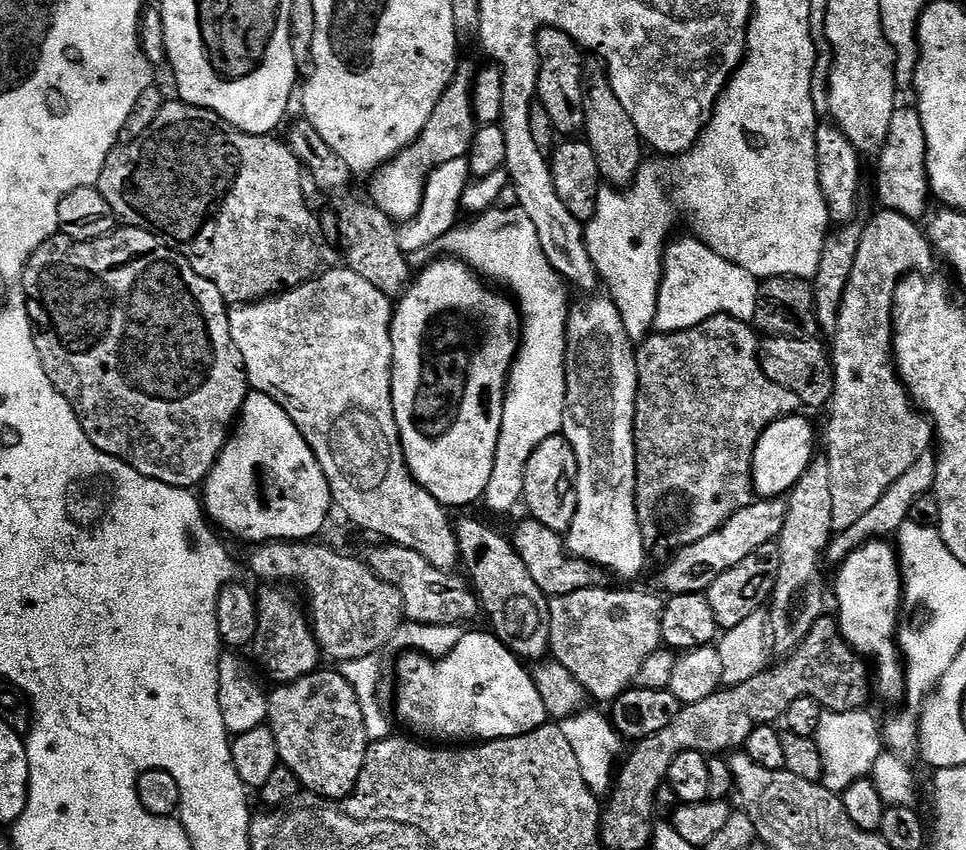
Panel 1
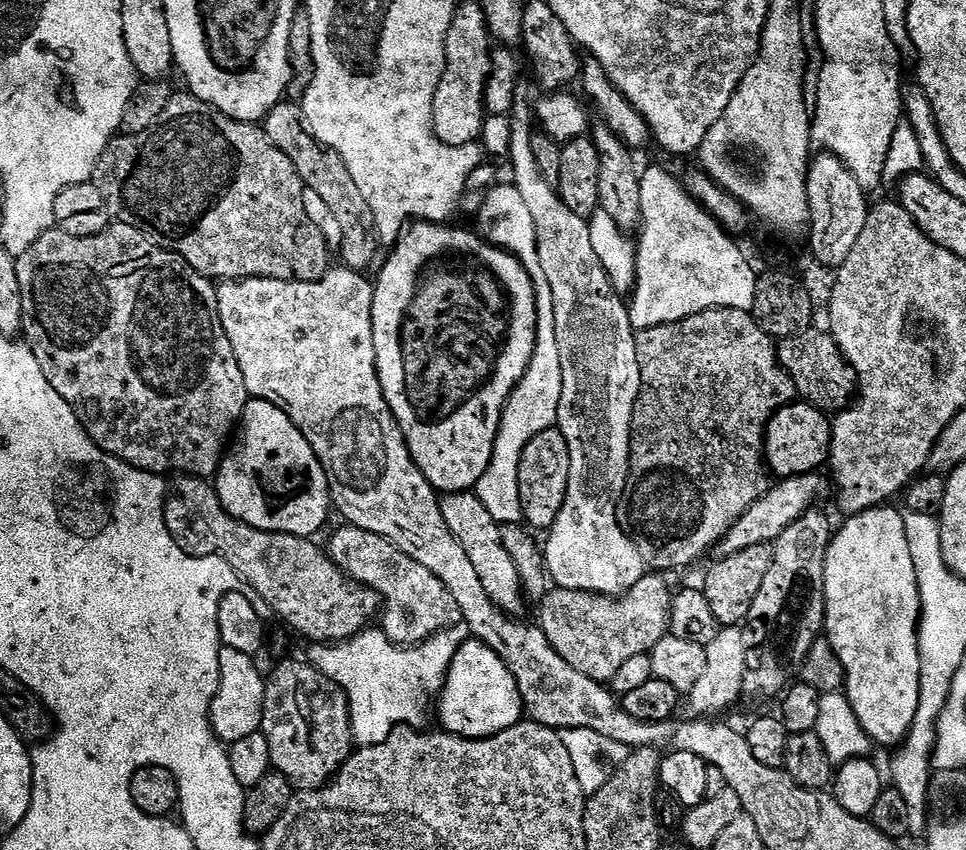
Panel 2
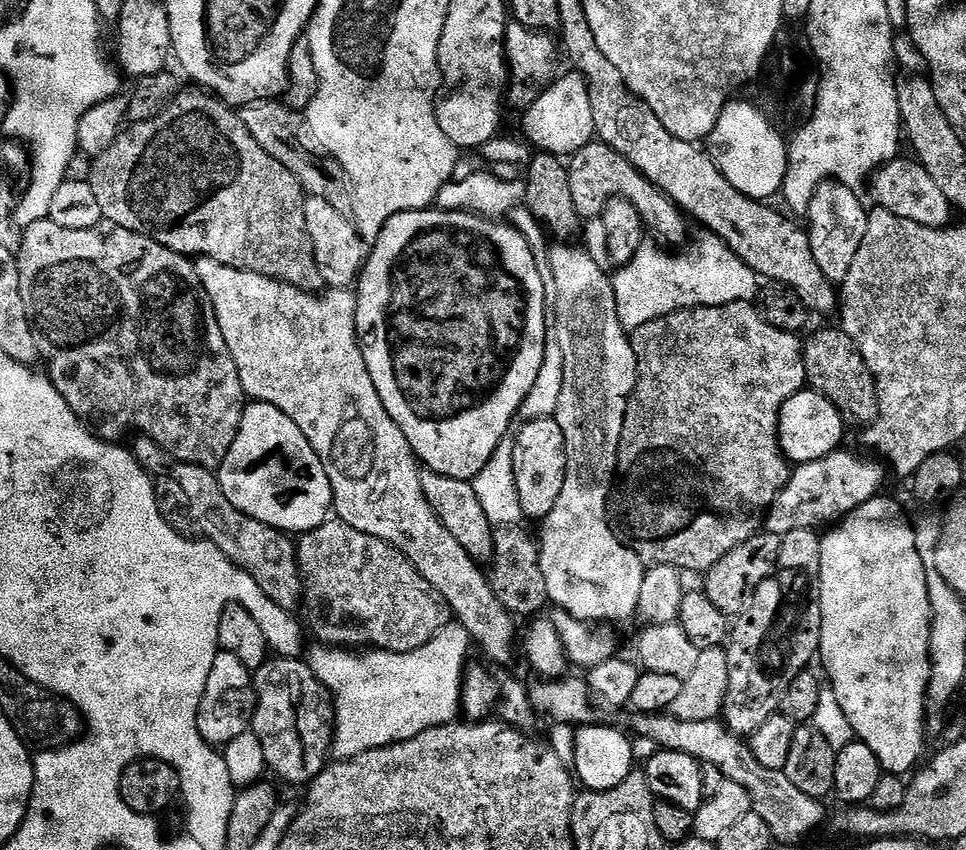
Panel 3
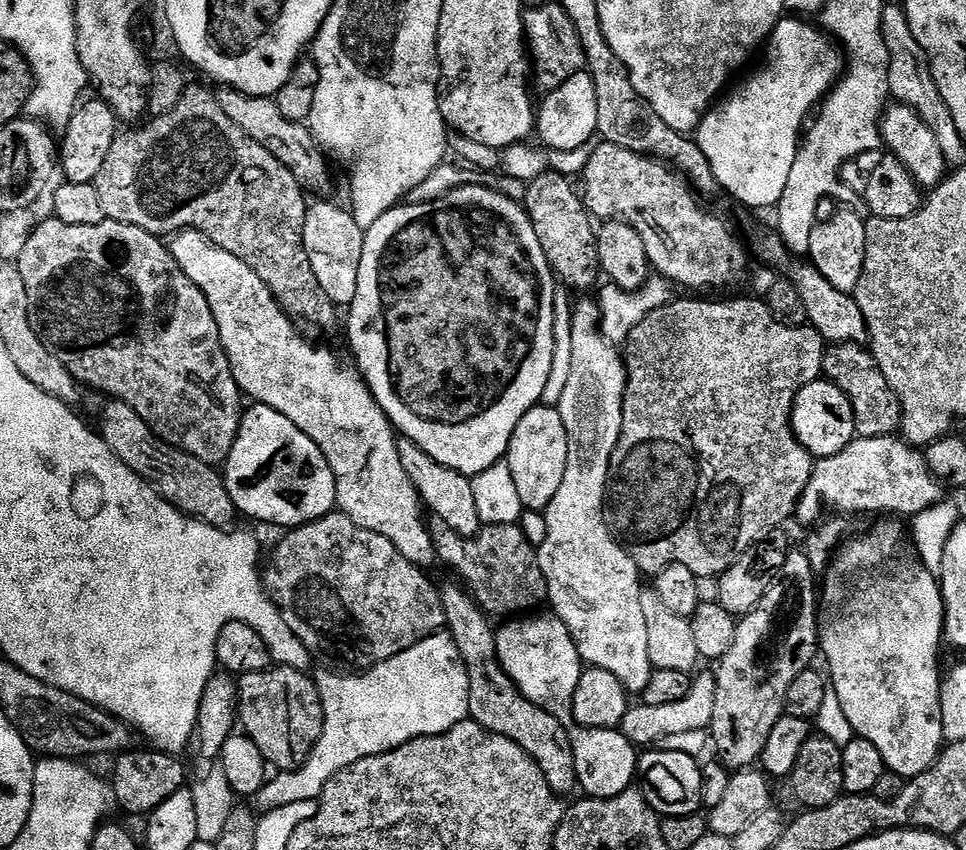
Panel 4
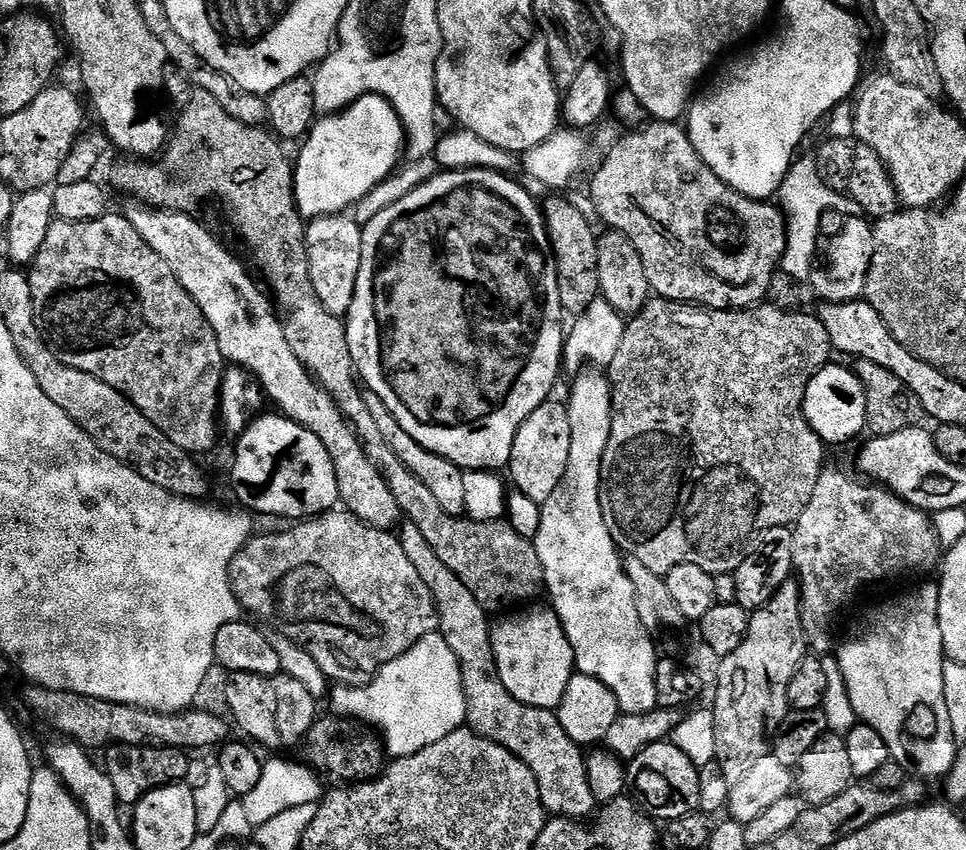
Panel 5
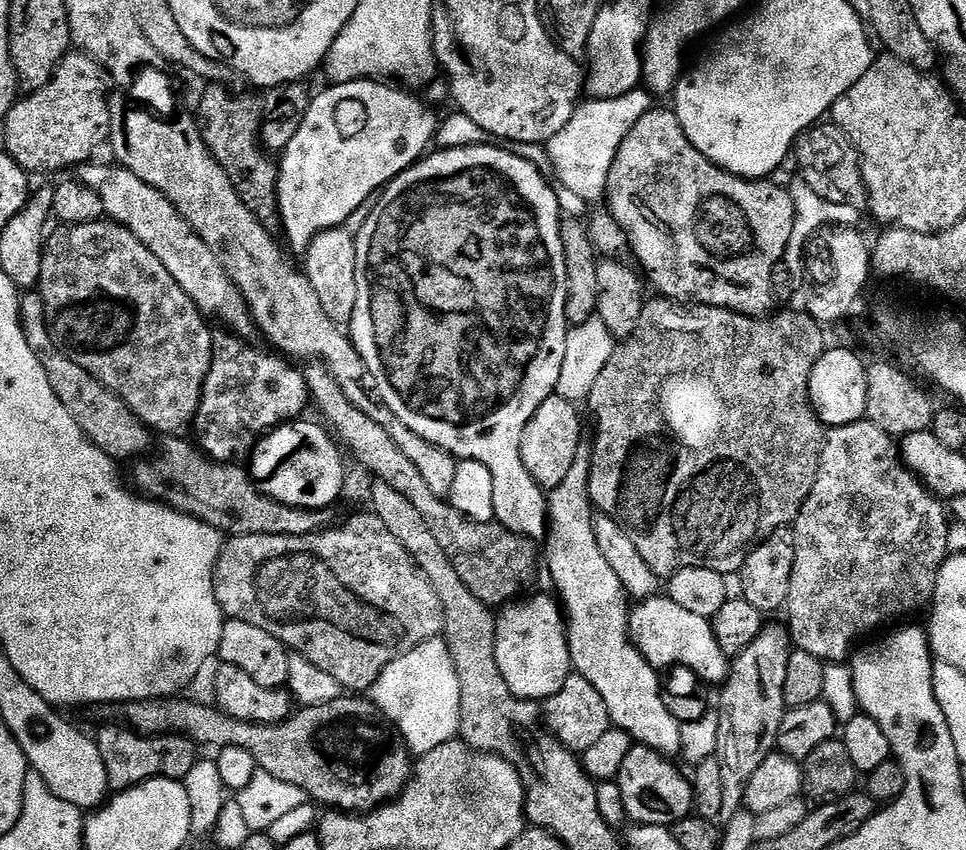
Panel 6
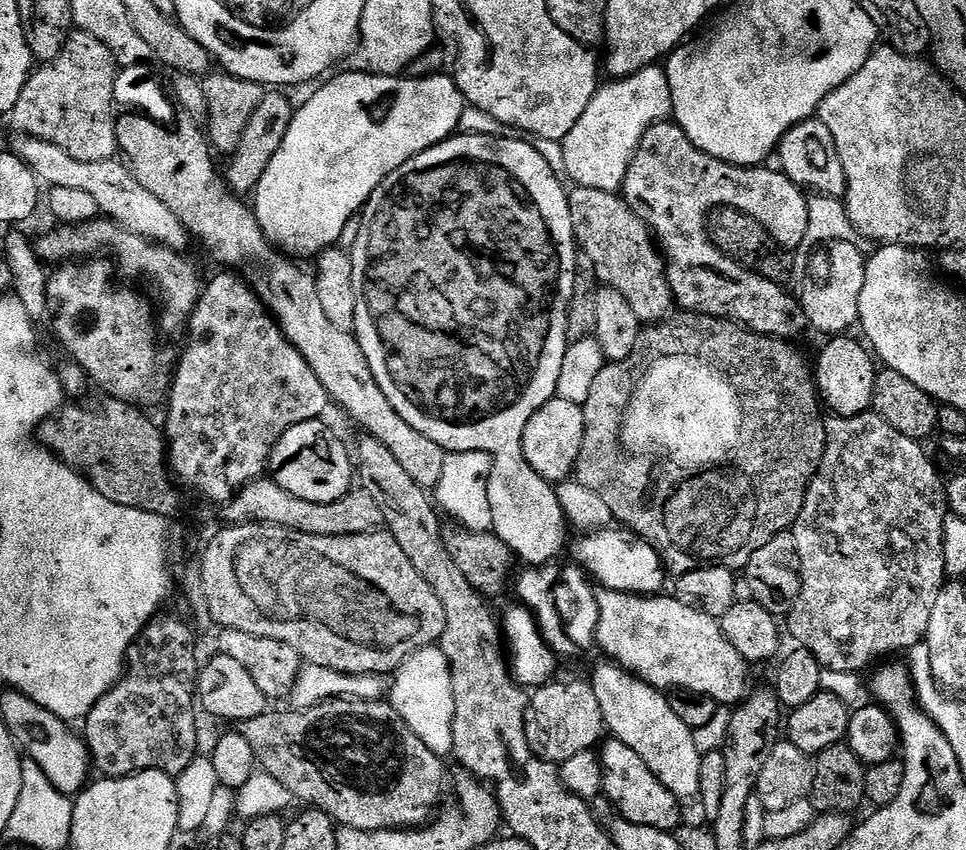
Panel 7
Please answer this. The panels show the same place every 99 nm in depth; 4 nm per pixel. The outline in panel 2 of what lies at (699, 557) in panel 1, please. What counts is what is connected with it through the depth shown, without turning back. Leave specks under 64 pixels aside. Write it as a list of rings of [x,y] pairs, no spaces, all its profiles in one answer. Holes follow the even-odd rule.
[[[819,471],[808,472],[804,476],[789,476],[773,483],[765,491],[763,498],[754,502],[754,506],[750,506],[750,510],[746,510],[746,514],[742,514],[742,518],[738,518],[738,522],[734,522],[732,529],[724,535],[718,545],[719,555],[725,557],[738,550],[746,550],[749,546],[775,542],[782,534],[782,530],[786,530],[786,526],[798,522],[798,518],[802,518],[819,505],[816,504],[819,500],[827,498],[830,480],[827,475],[826,477],[820,475],[824,474]]]

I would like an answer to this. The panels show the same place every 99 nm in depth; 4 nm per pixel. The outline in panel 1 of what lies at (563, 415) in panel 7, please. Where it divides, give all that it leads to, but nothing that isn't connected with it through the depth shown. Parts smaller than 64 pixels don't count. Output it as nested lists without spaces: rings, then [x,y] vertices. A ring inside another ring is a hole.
[[[563,435],[546,438],[546,442],[542,442],[542,446],[538,446],[526,462],[522,504],[528,507],[527,515],[550,530],[567,533],[576,509],[575,479],[576,455],[570,442]]]

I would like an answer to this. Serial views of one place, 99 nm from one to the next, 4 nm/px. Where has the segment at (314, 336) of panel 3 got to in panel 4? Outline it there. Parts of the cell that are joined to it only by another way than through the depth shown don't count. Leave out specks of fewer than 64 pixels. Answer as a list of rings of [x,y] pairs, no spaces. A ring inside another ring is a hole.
[[[191,230],[177,232],[171,237],[170,251],[186,278],[190,278],[190,282],[194,282],[194,286],[198,286],[208,299],[214,322],[218,324],[220,341],[232,364],[232,373],[241,393],[247,399],[249,396],[249,401],[270,406],[278,410],[278,414],[290,418],[290,422],[294,422],[294,426],[298,426],[298,430],[302,430],[302,434],[306,434],[306,438],[313,440],[318,450],[322,450],[330,470],[336,475],[336,508],[359,528],[390,538],[390,542],[394,542],[396,549],[410,563],[424,570],[428,570],[431,564],[435,565],[436,547],[428,530],[426,512],[420,495],[414,490],[414,482],[410,482],[410,478],[406,478],[406,470],[402,470],[396,446],[397,433],[359,371],[340,364],[339,358],[330,349],[315,348],[310,341],[303,340],[296,333],[297,325],[292,317],[280,308],[266,282],[262,282],[262,278],[258,278],[246,262],[234,258],[234,254],[226,254],[222,246],[214,246],[210,238]]]

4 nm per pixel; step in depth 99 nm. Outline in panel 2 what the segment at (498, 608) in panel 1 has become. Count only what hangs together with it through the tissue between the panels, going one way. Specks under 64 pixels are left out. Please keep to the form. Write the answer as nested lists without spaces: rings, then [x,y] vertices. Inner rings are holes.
[[[475,491],[441,495],[440,509],[442,518],[446,518],[446,526],[450,526],[450,534],[454,534],[454,538],[458,538],[458,546],[466,550],[466,558],[470,558],[482,587],[486,594],[490,594],[490,602],[494,602],[494,606],[498,606],[508,616],[523,617],[526,599],[520,584],[518,567],[513,558],[510,558],[507,549],[502,546],[500,524],[494,522],[494,518],[486,511],[486,506],[482,506],[482,502],[476,497]]]

